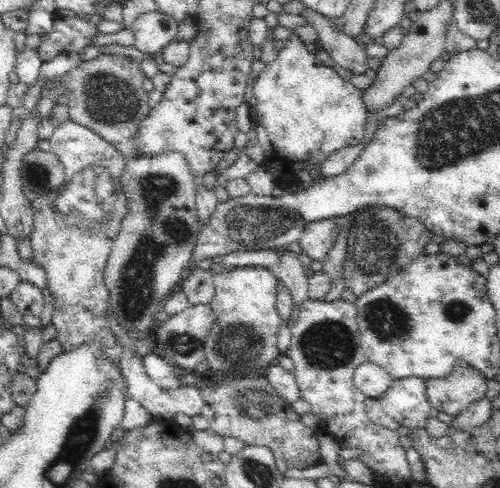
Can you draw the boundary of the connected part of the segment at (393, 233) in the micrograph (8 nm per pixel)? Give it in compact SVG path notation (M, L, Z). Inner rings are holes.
M373 207L355 211L354 225L347 229L347 254L344 258L344 283L356 298L397 276L408 264L419 258L433 233L421 221L403 216L387 207Z

